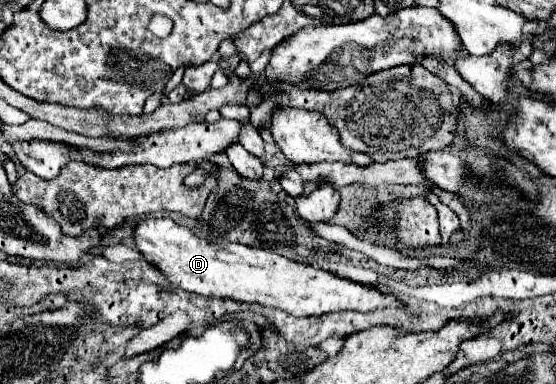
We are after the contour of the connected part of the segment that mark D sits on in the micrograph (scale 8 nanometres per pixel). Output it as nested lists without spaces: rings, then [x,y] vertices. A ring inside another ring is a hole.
[[[168,217],[140,219],[134,227],[132,239],[144,259],[156,265],[156,269],[170,281],[170,285],[204,297],[260,303],[282,309],[296,317],[324,315],[332,311],[364,313],[378,307],[402,307],[402,303],[390,295],[382,295],[376,289],[368,289],[330,271],[290,261],[274,251],[256,249],[240,243],[214,245],[208,239],[194,235],[190,229],[176,225]]]

